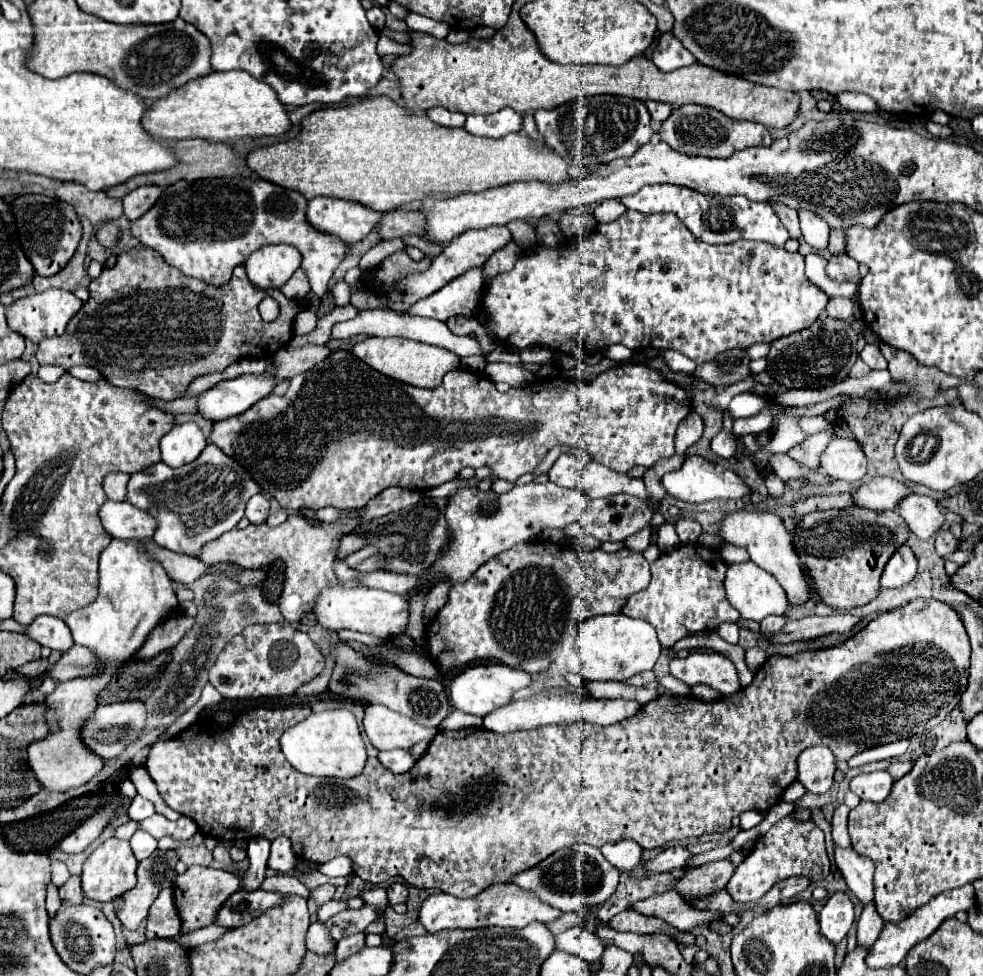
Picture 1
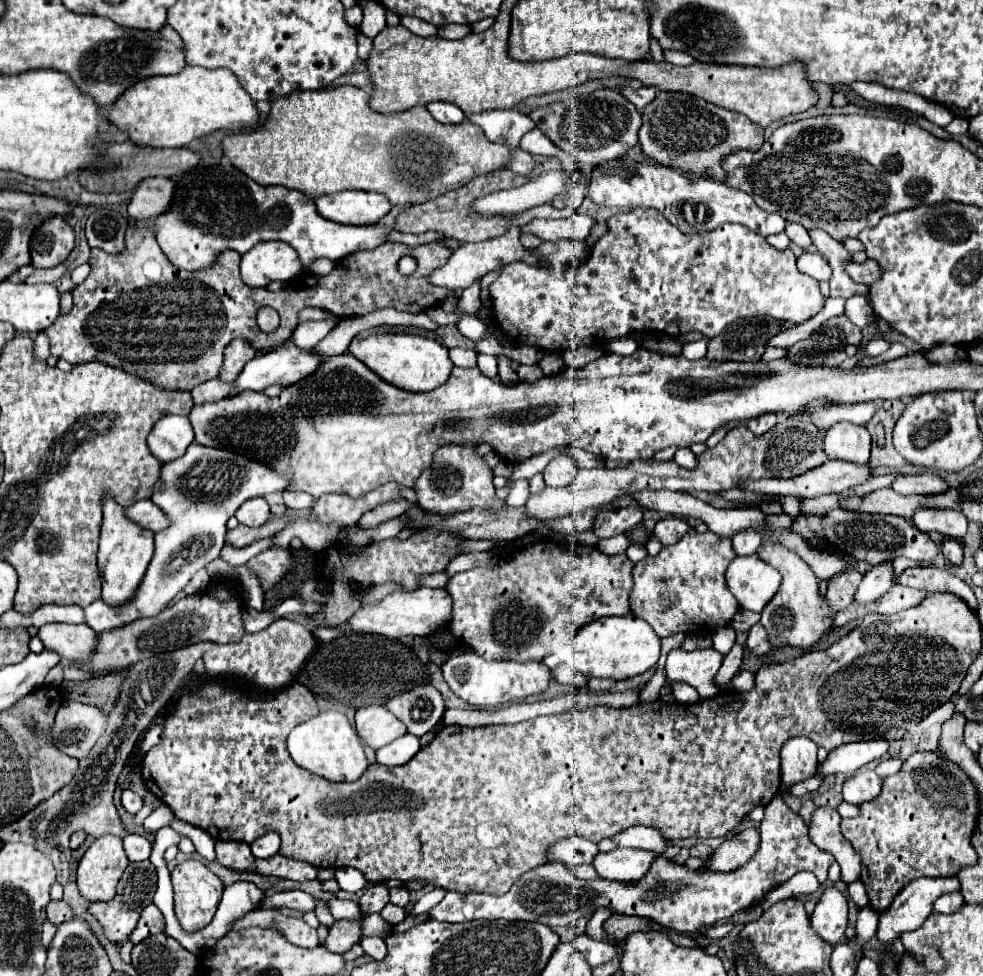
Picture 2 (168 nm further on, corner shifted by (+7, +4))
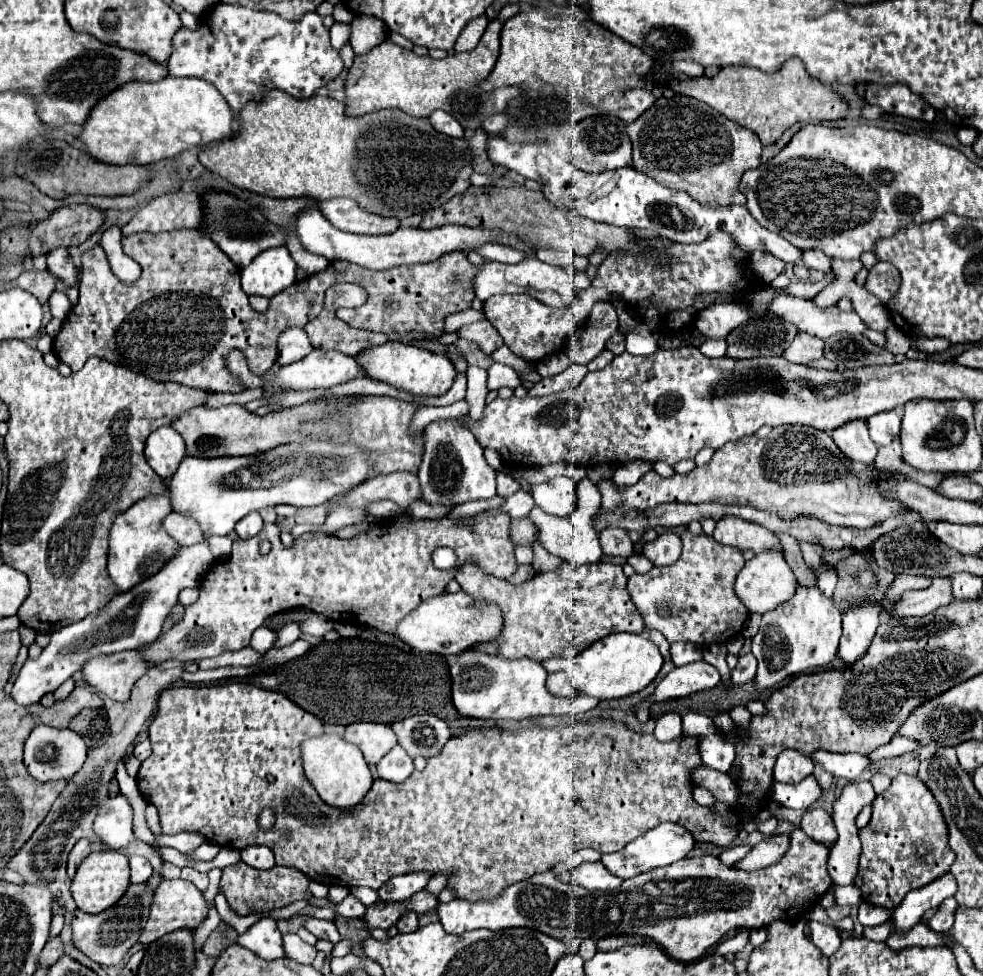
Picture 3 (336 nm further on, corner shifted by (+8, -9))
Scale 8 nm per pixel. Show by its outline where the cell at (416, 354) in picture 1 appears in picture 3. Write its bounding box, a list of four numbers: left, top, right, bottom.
[357,341,457,395]

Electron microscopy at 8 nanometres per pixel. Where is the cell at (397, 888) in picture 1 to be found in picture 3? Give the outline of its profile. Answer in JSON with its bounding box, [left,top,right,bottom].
[397,913,419,933]

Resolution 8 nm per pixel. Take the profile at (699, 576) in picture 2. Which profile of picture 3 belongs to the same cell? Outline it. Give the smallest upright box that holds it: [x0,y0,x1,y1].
[629,533,749,645]

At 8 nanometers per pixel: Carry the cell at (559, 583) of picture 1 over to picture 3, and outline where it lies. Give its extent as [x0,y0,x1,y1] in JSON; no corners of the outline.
[455,561,645,661]

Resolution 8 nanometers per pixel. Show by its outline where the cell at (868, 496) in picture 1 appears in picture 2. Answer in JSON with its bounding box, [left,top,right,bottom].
[890,474,948,494]

